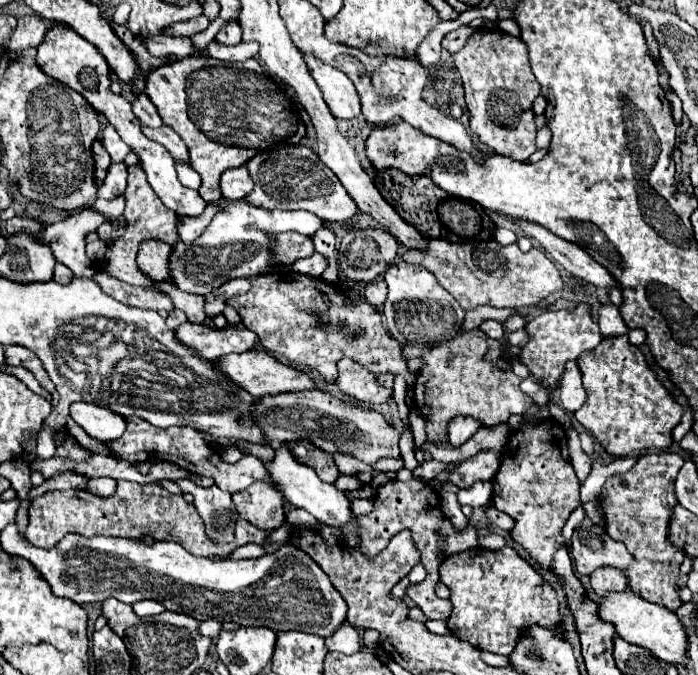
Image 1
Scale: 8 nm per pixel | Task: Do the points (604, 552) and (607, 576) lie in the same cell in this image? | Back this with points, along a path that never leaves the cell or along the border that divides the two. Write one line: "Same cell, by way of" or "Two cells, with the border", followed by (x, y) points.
Two cells, with the border (589, 575), (591, 575), (598, 567), (603, 566), (614, 566), (615, 568), (618, 568), (621, 572), (624, 573)

